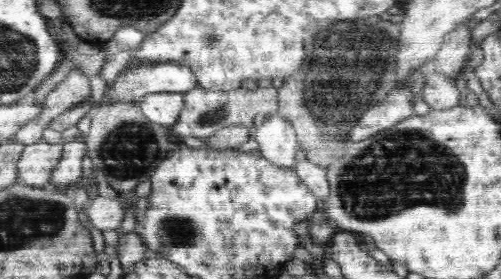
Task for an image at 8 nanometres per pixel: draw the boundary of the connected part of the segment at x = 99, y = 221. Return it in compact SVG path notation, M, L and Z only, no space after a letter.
M98 195L87 202L87 207L82 211L85 211L93 226L101 231L118 230L124 220L126 206L127 204L122 200L114 200L110 199L110 197Z

